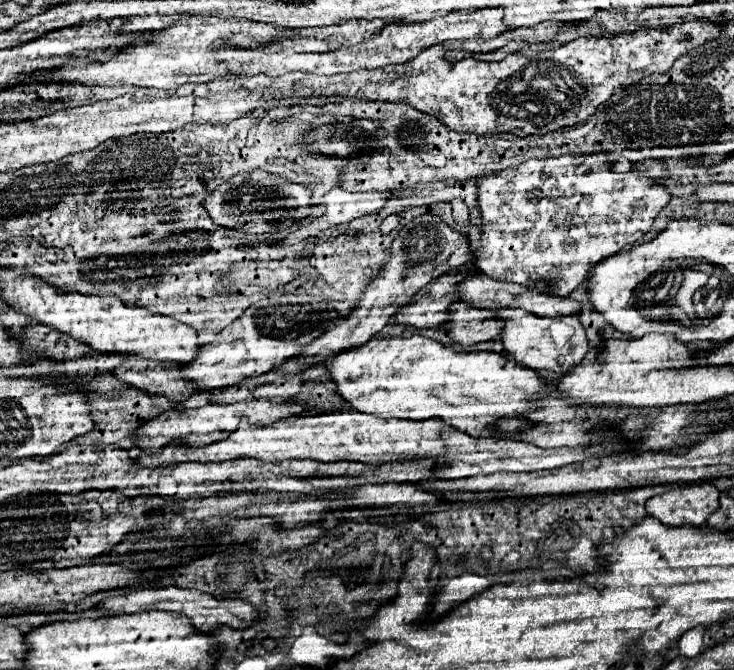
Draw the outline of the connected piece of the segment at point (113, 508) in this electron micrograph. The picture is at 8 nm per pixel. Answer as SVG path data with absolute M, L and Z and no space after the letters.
M106 490L104 495L98 499L104 513L116 513L120 510L120 492L115 490Z

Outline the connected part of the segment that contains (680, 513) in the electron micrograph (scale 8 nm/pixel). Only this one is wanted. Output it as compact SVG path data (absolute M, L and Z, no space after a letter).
M679 487L647 501L647 513L665 525L701 527L717 507L717 487Z

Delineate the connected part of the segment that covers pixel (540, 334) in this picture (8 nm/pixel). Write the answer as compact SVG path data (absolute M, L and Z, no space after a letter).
M499 309L495 311L497 319L503 321L501 343L515 361L523 363L529 369L547 369L555 375L567 373L575 367L583 355L589 351L585 329L575 315L567 317L537 317L523 309Z

